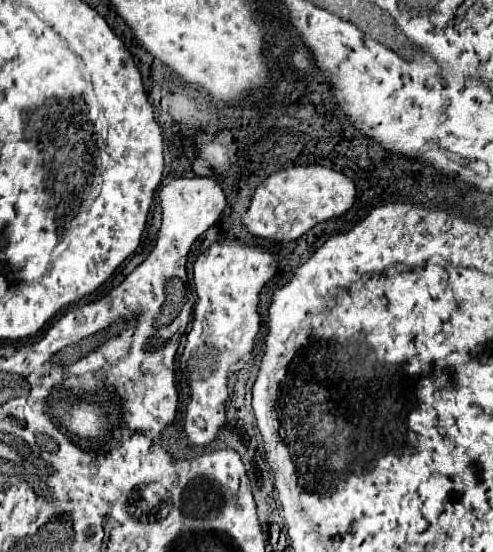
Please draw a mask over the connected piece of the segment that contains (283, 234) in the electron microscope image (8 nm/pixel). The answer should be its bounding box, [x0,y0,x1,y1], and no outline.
[242,165,354,243]

